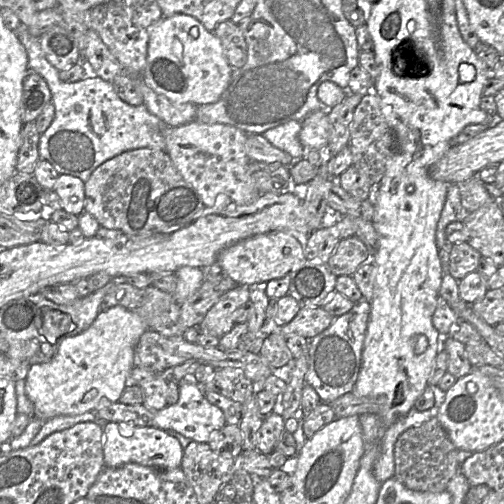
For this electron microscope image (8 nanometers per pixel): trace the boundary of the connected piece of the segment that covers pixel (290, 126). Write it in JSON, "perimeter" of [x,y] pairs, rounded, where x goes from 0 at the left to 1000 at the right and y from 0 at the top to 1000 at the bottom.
{"perimeter":[[[575,238],[528,258],[520,268],[546,292],[571,304],[583,317],[607,313],[607,296],[593,278],[597,240]]]}

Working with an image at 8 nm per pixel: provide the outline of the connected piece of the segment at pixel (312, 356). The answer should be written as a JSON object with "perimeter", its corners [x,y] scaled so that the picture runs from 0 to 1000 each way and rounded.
{"perimeter":[[[716,595],[692,619],[665,631],[649,653],[613,675],[611,730],[603,758],[623,770],[637,798],[657,800],[700,774],[716,730],[732,627],[734,601]]]}

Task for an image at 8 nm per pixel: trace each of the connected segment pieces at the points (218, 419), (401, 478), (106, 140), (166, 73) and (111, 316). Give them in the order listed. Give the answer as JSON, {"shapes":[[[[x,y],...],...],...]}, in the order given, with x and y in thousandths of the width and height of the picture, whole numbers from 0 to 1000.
{"shapes":[[[[359,754],[355,760],[355,792],[343,804],[331,804],[313,813],[304,833],[304,845],[319,853],[345,853],[381,875],[413,879],[417,861],[438,851],[446,841],[446,827],[437,810],[419,802],[405,786],[405,778],[389,764]]],[[[865,827],[802,855],[782,883],[784,948],[806,968],[877,976],[911,935],[907,891]]],[[[42,46],[42,50],[28,63],[30,63],[32,71],[36,73],[36,77],[40,79],[40,83],[44,85],[44,89],[50,93],[50,99],[54,103],[56,135],[67,137],[91,161],[93,169],[97,173],[97,179],[101,183],[101,204],[107,210],[107,224],[109,224],[103,244],[99,246],[95,256],[79,268],[79,274],[77,274],[75,298],[77,298],[79,315],[93,317],[95,321],[99,321],[109,331],[109,335],[113,337],[113,341],[117,345],[143,347],[143,349],[149,349],[149,351],[161,355],[165,361],[171,361],[179,353],[185,339],[194,329],[198,329],[200,325],[204,325],[212,317],[216,317],[216,315],[220,315],[220,313],[224,313],[224,312],[228,312],[244,302],[250,302],[256,298],[266,298],[266,296],[276,296],[276,294],[304,294],[304,296],[317,296],[317,298],[327,300],[329,284],[327,284],[327,276],[323,270],[323,256],[327,252],[331,252],[331,248],[327,244],[323,244],[312,230],[298,224],[286,206],[280,206],[274,210],[252,206],[250,202],[242,200],[236,194],[236,190],[228,183],[226,173],[224,173],[220,163],[208,161],[196,153],[187,153],[187,155],[171,153],[167,159],[159,159],[155,163],[127,163],[127,161],[123,161],[115,149],[117,141],[111,135],[107,135],[91,117],[87,103],[81,95],[77,77],[63,71],[58,65],[56,56],[58,54],[50,52],[48,48]]],[[[359,26],[323,32],[304,54],[280,153],[310,185],[357,204],[427,204],[454,173],[460,147],[438,81],[387,34]]],[[[228,607],[198,619],[165,659],[125,673],[103,712],[62,724],[50,750],[52,782],[67,806],[65,825],[93,835],[117,823],[155,823],[194,813],[232,798],[266,728],[268,688],[292,653],[294,647],[274,623],[242,607]]]]}

